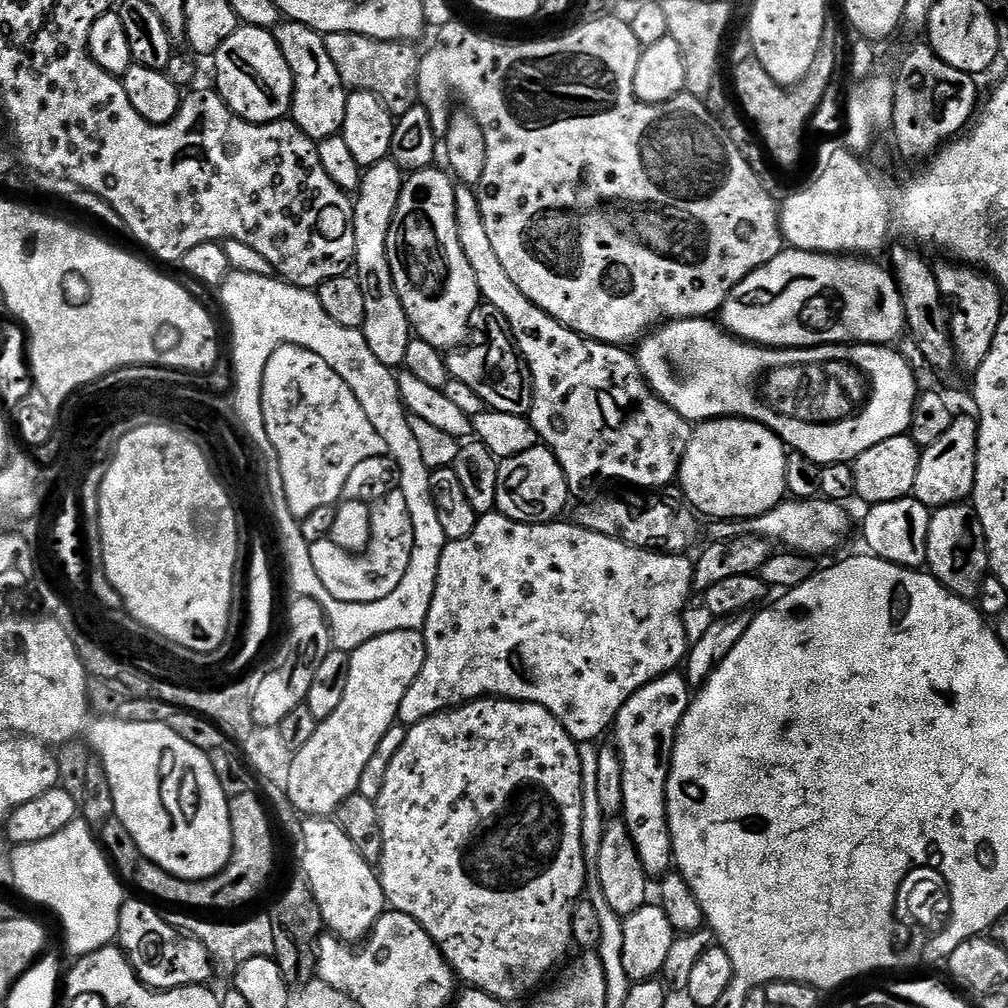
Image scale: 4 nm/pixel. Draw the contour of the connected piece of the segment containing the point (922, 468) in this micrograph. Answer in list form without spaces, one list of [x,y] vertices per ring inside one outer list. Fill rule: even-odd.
[[[957,415],[950,430],[946,430],[946,434],[938,438],[938,442],[921,451],[918,475],[915,476],[912,487],[914,499],[925,504],[929,510],[935,510],[951,504],[965,503],[971,497],[976,477],[976,443],[979,429],[975,415]]]

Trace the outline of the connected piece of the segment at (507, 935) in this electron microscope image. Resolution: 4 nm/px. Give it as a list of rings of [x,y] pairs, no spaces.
[[[499,698],[469,700],[458,708],[449,708],[447,712],[439,712],[413,724],[405,731],[402,746],[388,764],[380,797],[375,800],[382,838],[378,875],[387,907],[414,918],[414,922],[418,922],[422,930],[426,930],[426,934],[430,934],[430,938],[440,947],[440,953],[452,967],[453,973],[465,985],[505,1002],[520,1000],[528,995],[531,997],[553,975],[552,967],[567,954],[568,947],[573,947],[574,944],[572,918],[574,905],[584,896],[586,859],[582,834],[586,815],[586,810],[582,808],[584,770],[580,766],[580,752],[576,748],[579,748],[577,741],[554,718],[554,714],[550,714],[550,710],[542,706]]]

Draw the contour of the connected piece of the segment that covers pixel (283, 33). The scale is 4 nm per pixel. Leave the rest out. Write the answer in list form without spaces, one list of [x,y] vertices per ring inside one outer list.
[[[293,20],[276,25],[274,35],[282,50],[282,58],[292,71],[294,91],[292,91],[292,111],[290,119],[312,140],[317,142],[341,135],[346,118],[346,102],[349,89],[345,88],[338,68],[324,45],[324,36],[310,26]]]

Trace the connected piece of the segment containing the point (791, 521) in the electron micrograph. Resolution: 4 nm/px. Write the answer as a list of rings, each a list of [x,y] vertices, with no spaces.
[[[817,498],[814,500],[785,499],[766,514],[753,520],[722,520],[711,526],[712,540],[729,540],[739,536],[761,536],[763,540],[775,542],[785,549],[799,552],[801,556],[817,558],[832,552],[848,536],[848,512],[843,503]]]

